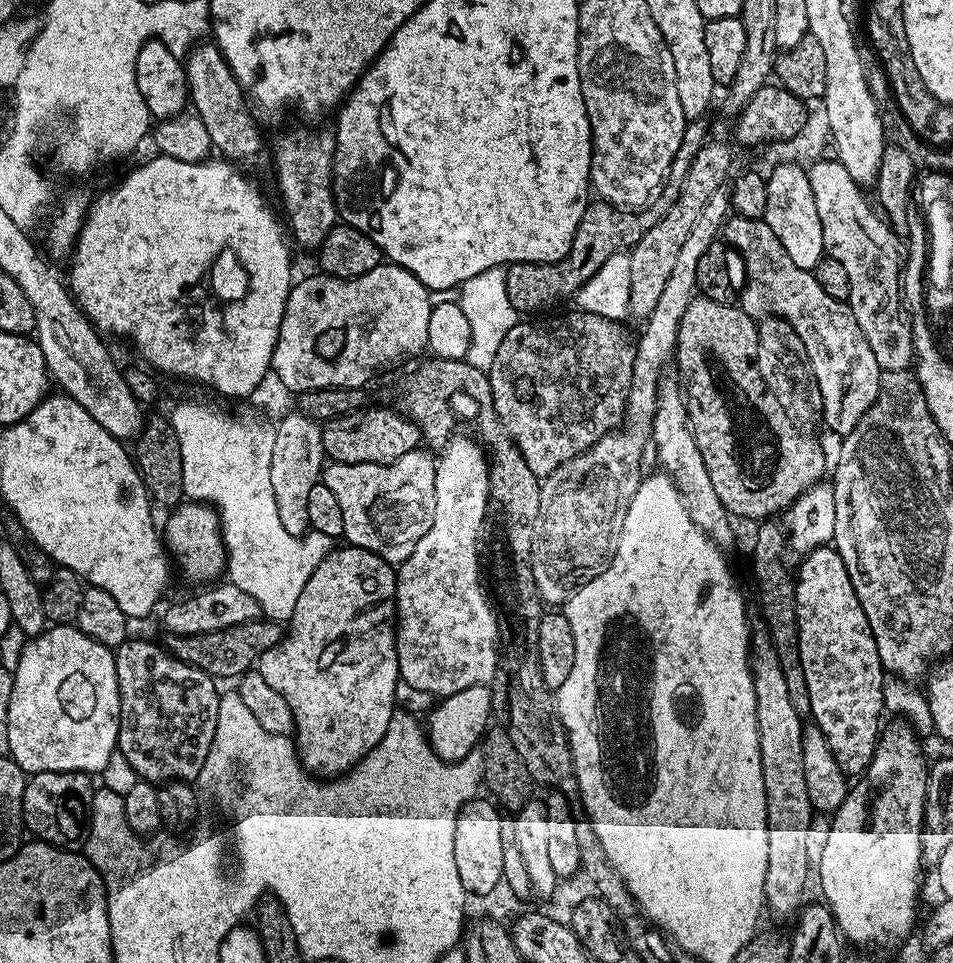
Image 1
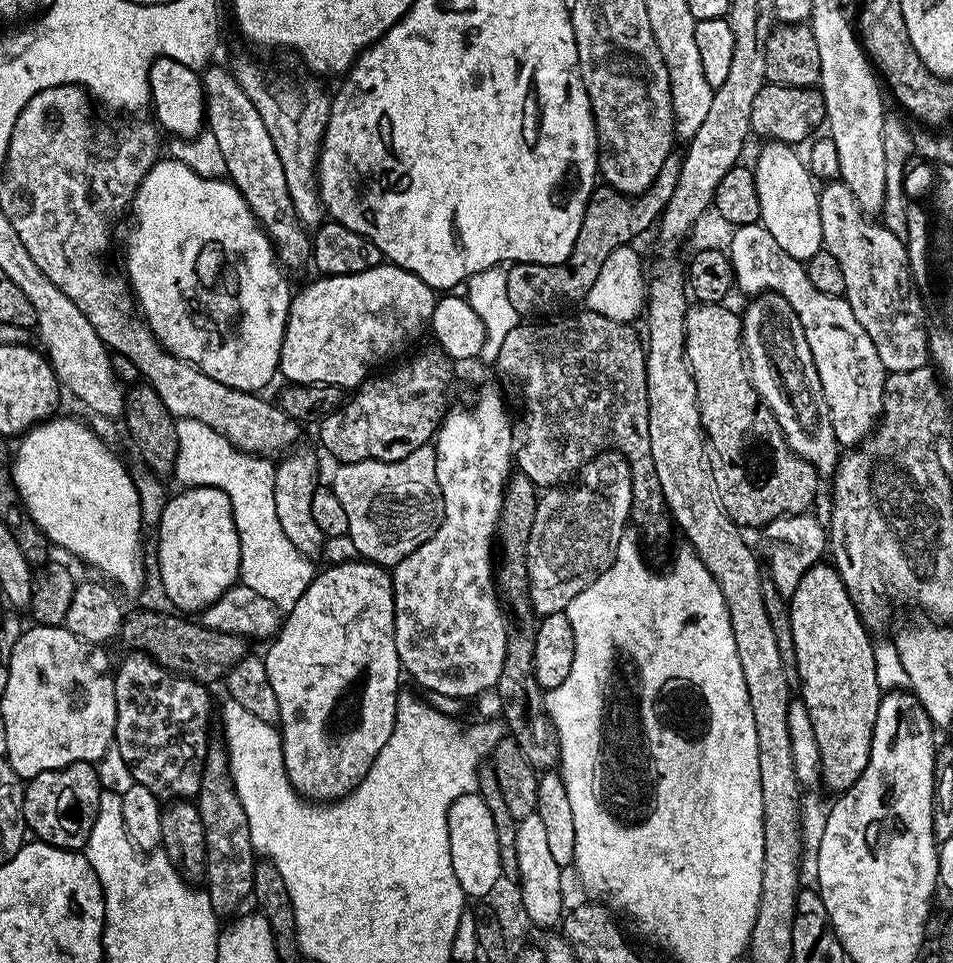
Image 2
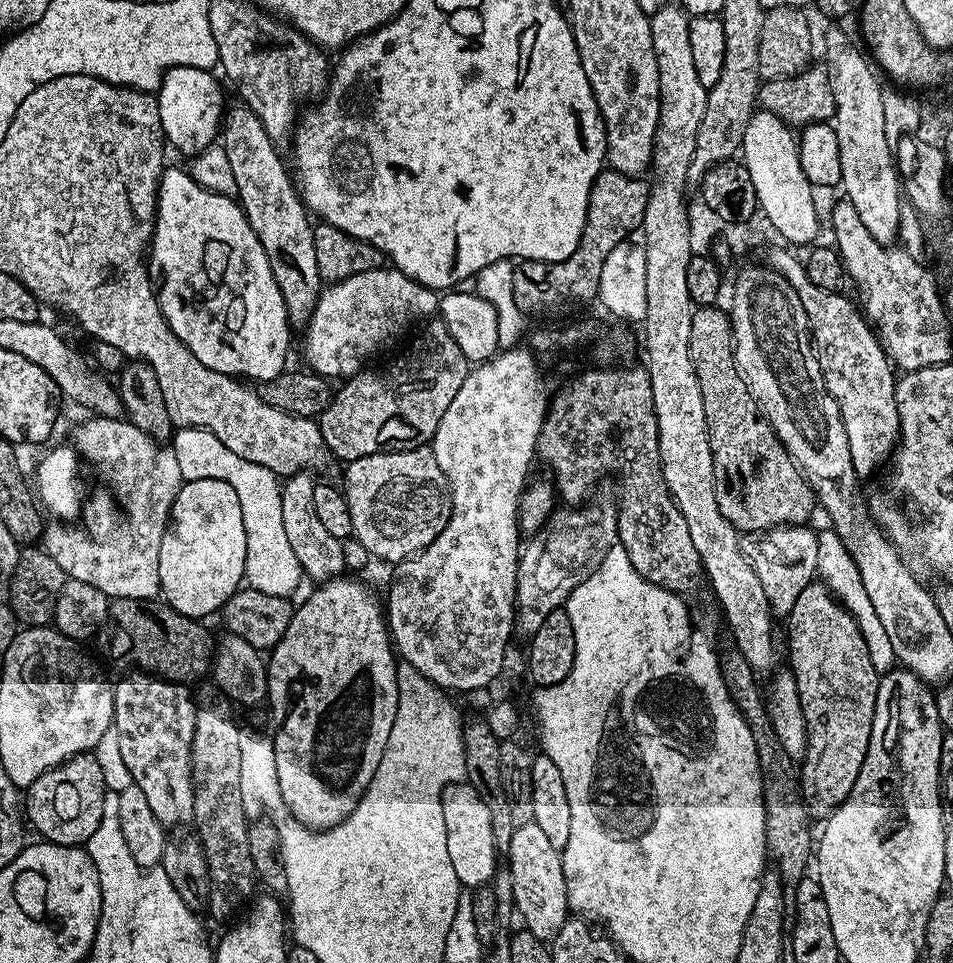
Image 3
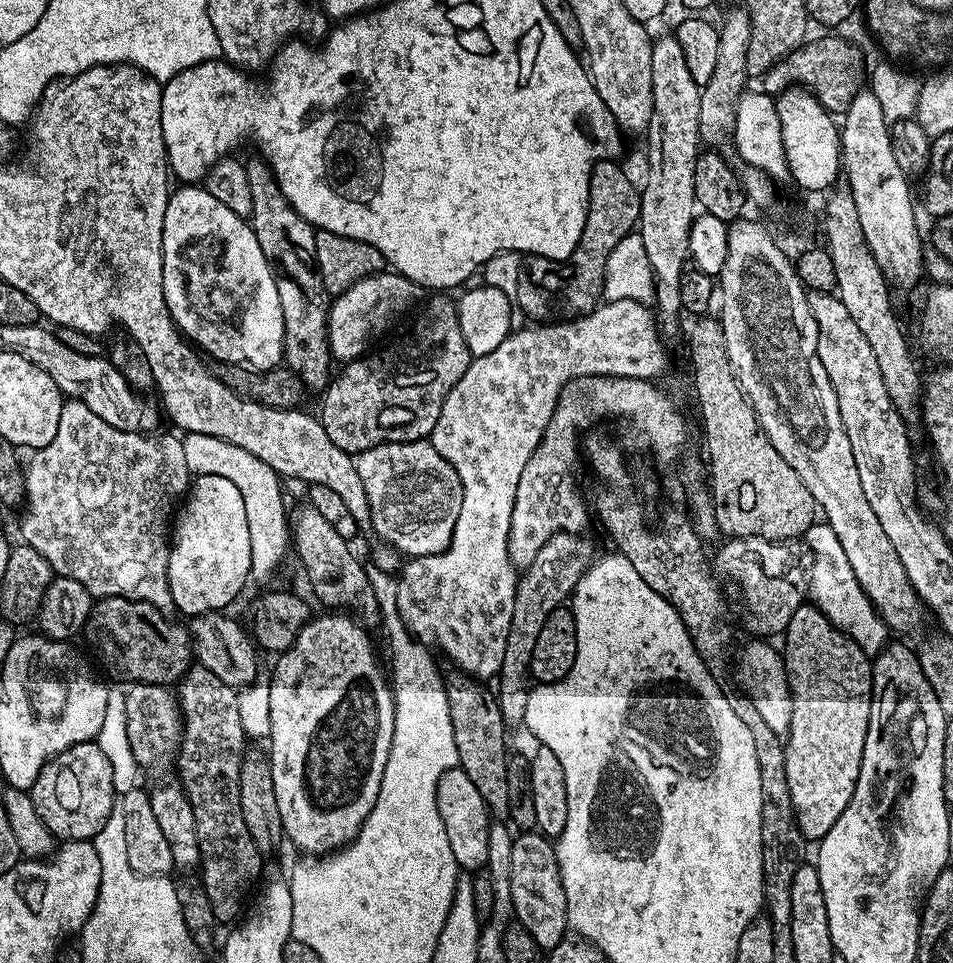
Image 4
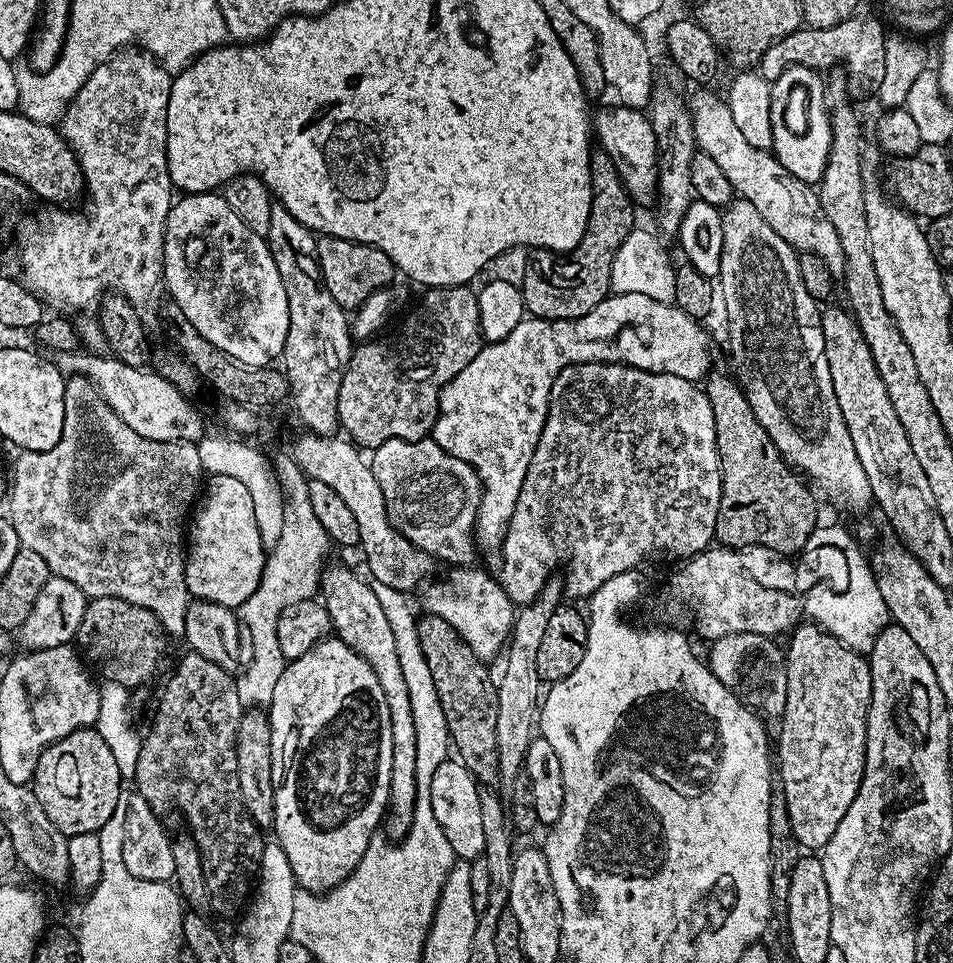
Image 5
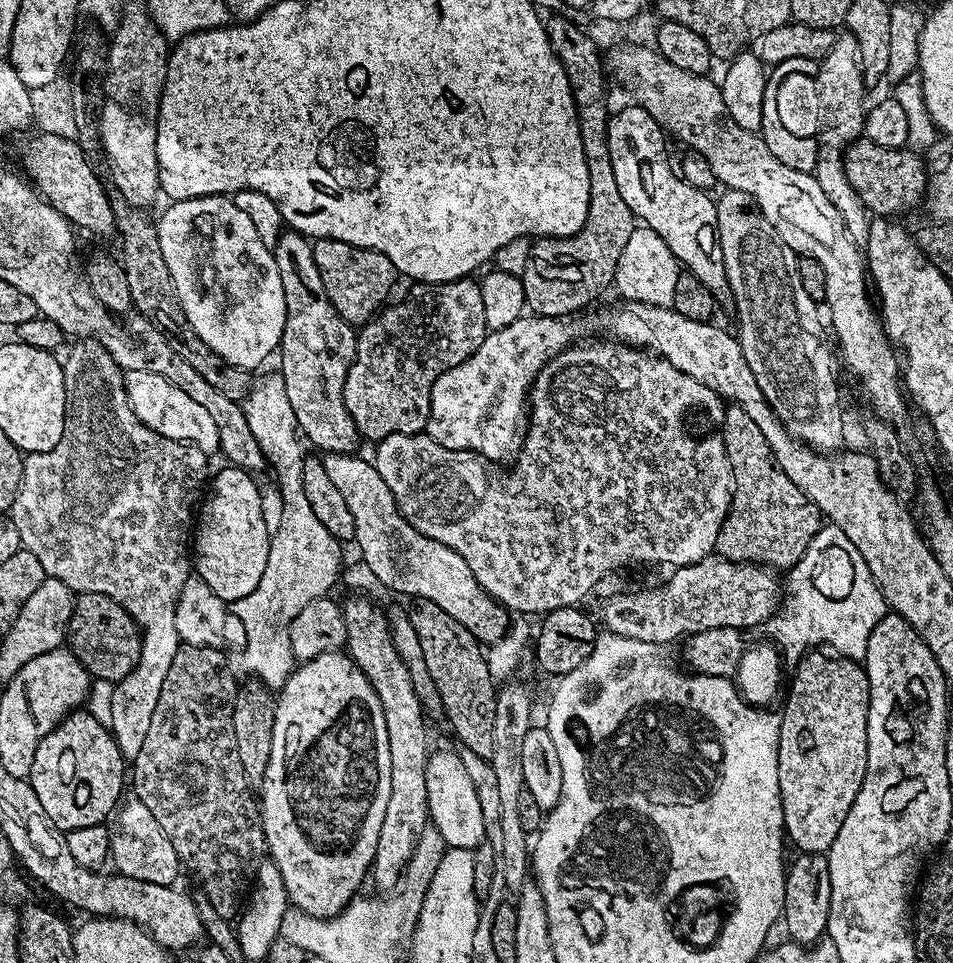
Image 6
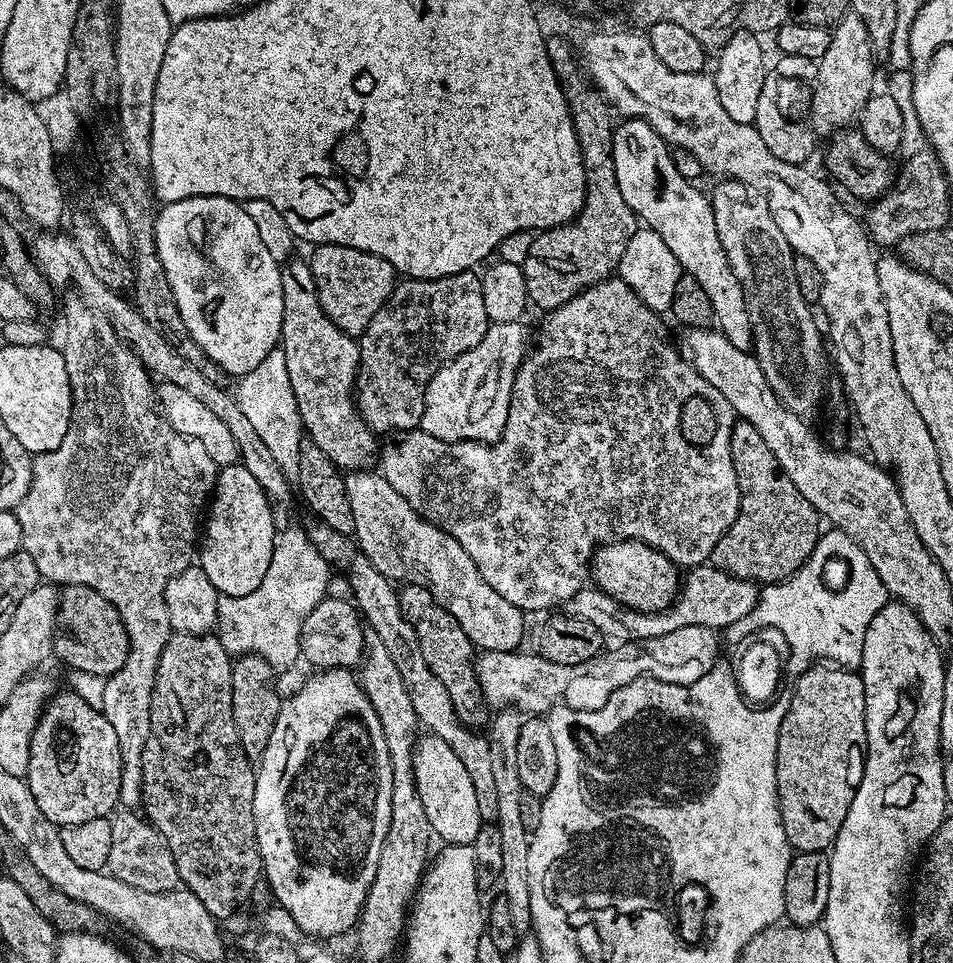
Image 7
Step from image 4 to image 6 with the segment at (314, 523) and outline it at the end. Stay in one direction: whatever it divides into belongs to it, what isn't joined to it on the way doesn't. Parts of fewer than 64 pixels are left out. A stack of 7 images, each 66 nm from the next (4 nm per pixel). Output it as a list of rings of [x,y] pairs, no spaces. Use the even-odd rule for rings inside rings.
[[[367,595],[349,596],[352,597],[342,604],[348,639],[346,652],[358,670],[366,674],[370,686],[374,686],[374,694],[378,694],[378,702],[382,702],[382,715],[386,717],[386,738],[390,738],[390,798],[386,801],[382,830],[378,830],[378,850],[372,859],[370,880],[380,890],[392,890],[401,883],[420,835],[430,824],[426,798],[426,766],[430,747],[428,748],[428,728],[424,725],[425,705],[411,681],[406,662],[402,662],[398,650],[394,650],[385,611],[375,608],[364,597]]]

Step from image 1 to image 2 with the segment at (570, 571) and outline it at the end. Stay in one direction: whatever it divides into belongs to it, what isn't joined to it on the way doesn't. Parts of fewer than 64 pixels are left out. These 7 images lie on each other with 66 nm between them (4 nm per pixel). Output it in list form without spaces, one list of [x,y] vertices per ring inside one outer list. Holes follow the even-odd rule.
[[[611,450],[594,457],[579,471],[578,481],[579,480],[580,484],[574,485],[573,488],[570,488],[571,486],[549,487],[536,501],[534,526],[530,526],[530,542],[528,543],[528,589],[530,590],[532,611],[537,617],[549,616],[555,612],[567,610],[574,602],[574,598],[578,598],[578,594],[582,594],[587,590],[614,562],[614,558],[618,554],[620,540],[626,535],[627,528],[624,527],[630,524],[630,517],[632,515],[631,466],[628,464],[628,459],[623,453]]]

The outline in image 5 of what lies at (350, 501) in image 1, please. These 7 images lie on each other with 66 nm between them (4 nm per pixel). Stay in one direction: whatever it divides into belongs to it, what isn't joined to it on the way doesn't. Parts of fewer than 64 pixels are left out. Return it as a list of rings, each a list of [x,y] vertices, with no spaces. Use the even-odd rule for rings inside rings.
[[[430,438],[422,440],[388,440],[379,444],[371,453],[370,467],[378,486],[382,488],[382,498],[386,506],[388,522],[429,556],[440,560],[453,560],[456,566],[469,563],[474,549],[474,521],[476,503],[482,491],[480,477],[475,475],[466,462],[446,454],[446,450],[436,447]]]

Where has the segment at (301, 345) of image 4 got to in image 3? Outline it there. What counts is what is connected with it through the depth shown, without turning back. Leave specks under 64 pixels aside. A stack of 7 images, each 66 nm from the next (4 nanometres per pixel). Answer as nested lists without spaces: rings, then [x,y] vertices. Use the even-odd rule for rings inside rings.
[[[237,106],[225,111],[222,143],[234,173],[234,182],[238,182],[235,199],[250,222],[250,230],[254,230],[258,242],[262,242],[262,250],[266,250],[270,270],[278,282],[278,290],[282,290],[288,323],[293,329],[303,329],[314,314],[322,281],[318,274],[318,258],[314,258],[314,224],[300,198],[293,173],[289,165],[288,168],[284,165],[281,149],[276,147],[270,134],[266,134],[266,126],[262,126],[249,108]]]

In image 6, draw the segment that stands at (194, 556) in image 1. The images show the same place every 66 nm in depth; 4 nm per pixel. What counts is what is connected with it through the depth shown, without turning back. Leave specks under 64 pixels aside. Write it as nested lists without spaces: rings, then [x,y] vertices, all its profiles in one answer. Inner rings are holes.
[[[224,466],[220,473],[213,475],[210,480],[210,492],[212,488],[212,501],[204,508],[204,513],[199,513],[198,523],[194,528],[194,572],[201,580],[206,582],[206,586],[210,586],[210,590],[214,590],[214,594],[218,594],[218,598],[222,598],[225,602],[241,600],[246,598],[246,594],[250,594],[254,590],[254,586],[258,586],[258,582],[262,582],[262,570],[266,570],[266,558],[268,557],[268,541],[270,534],[266,530],[266,518],[262,518],[262,500],[260,498],[261,487],[256,484],[253,476],[249,471],[235,466]]]

